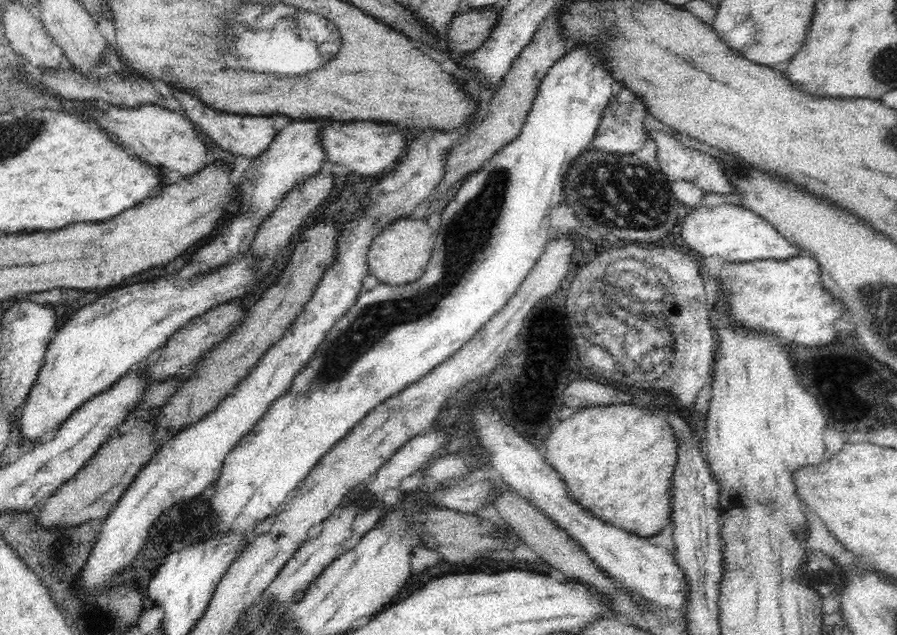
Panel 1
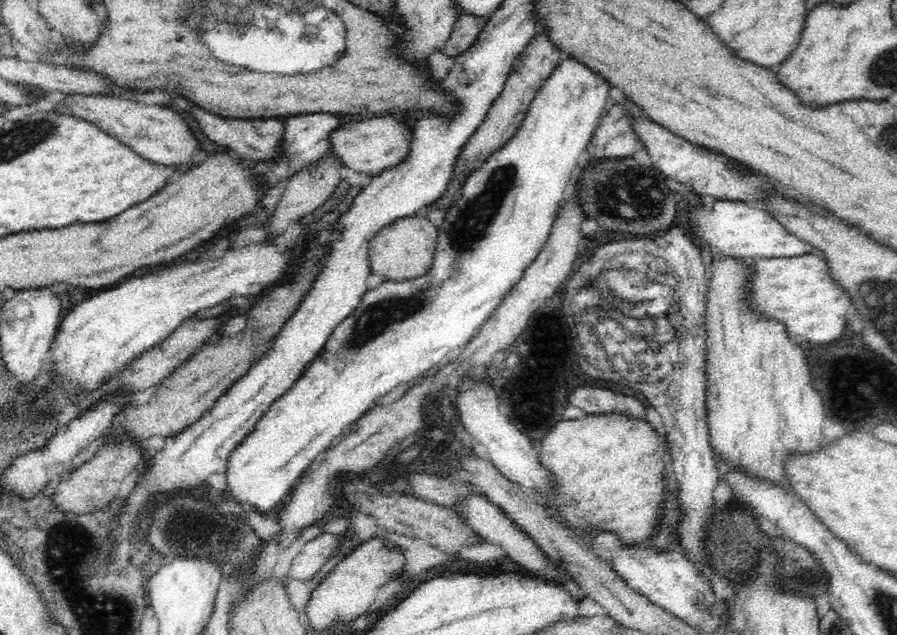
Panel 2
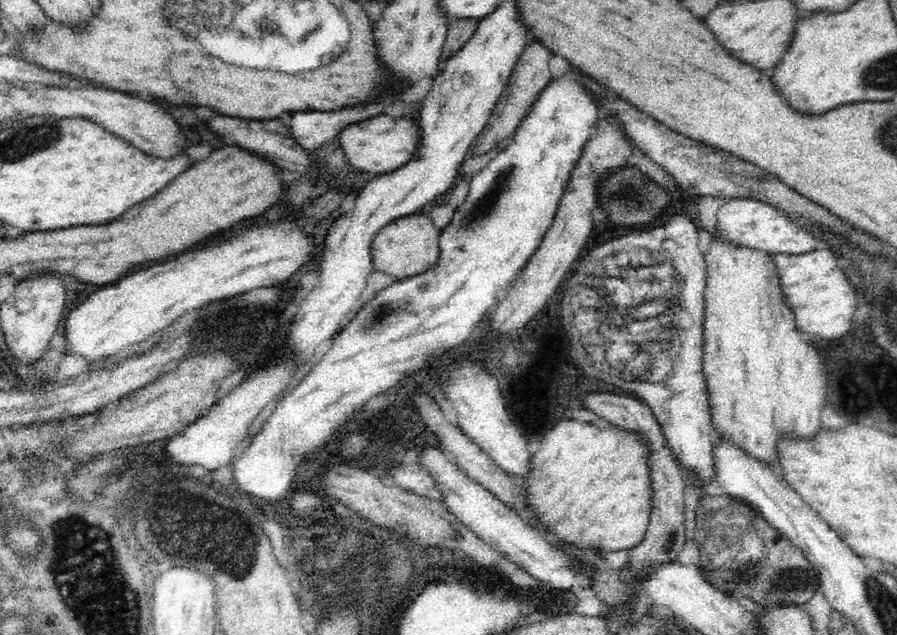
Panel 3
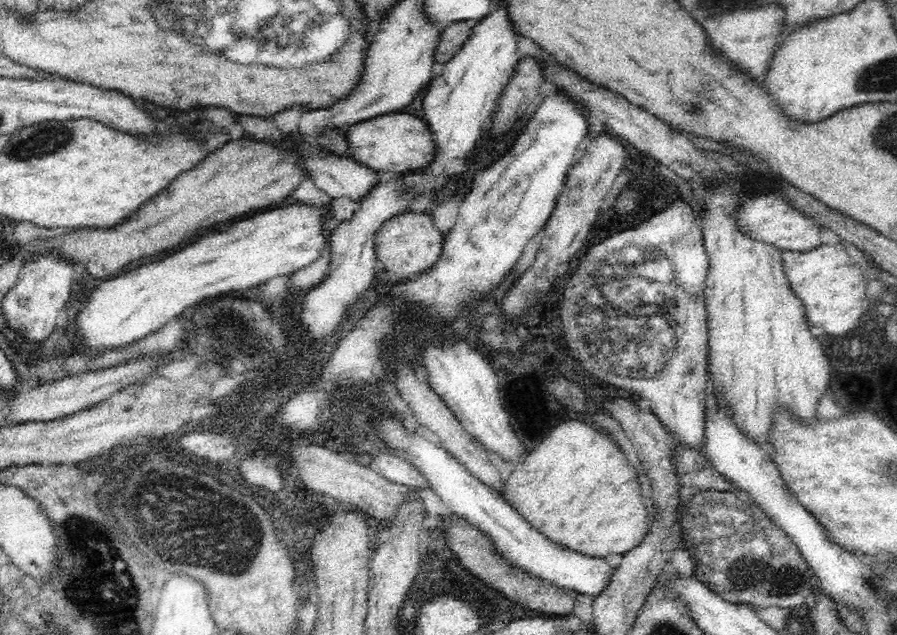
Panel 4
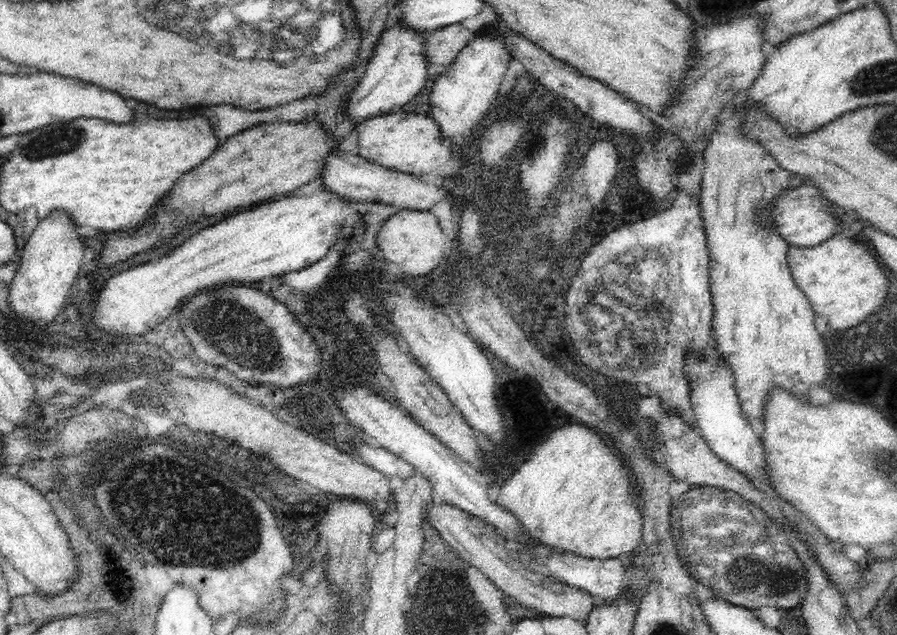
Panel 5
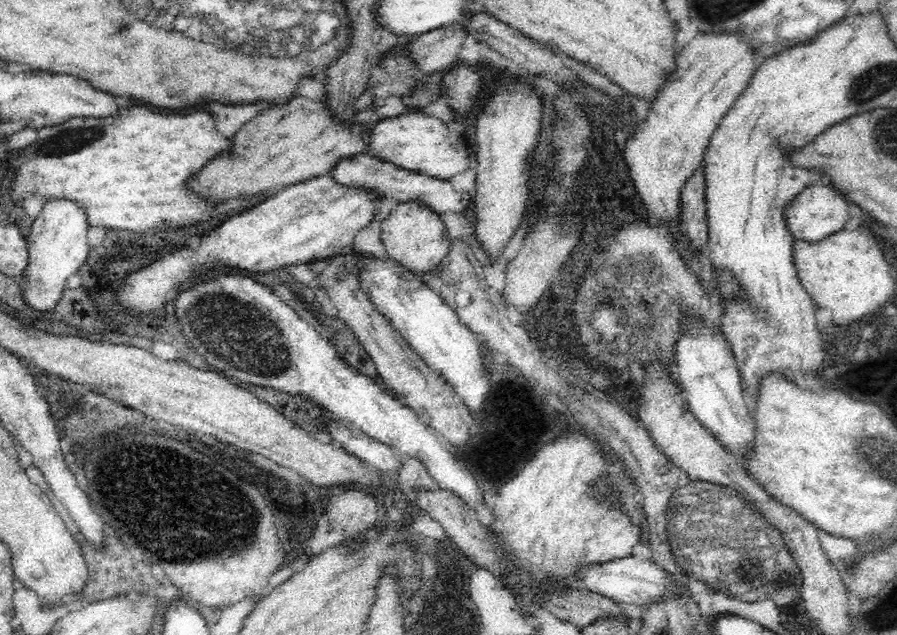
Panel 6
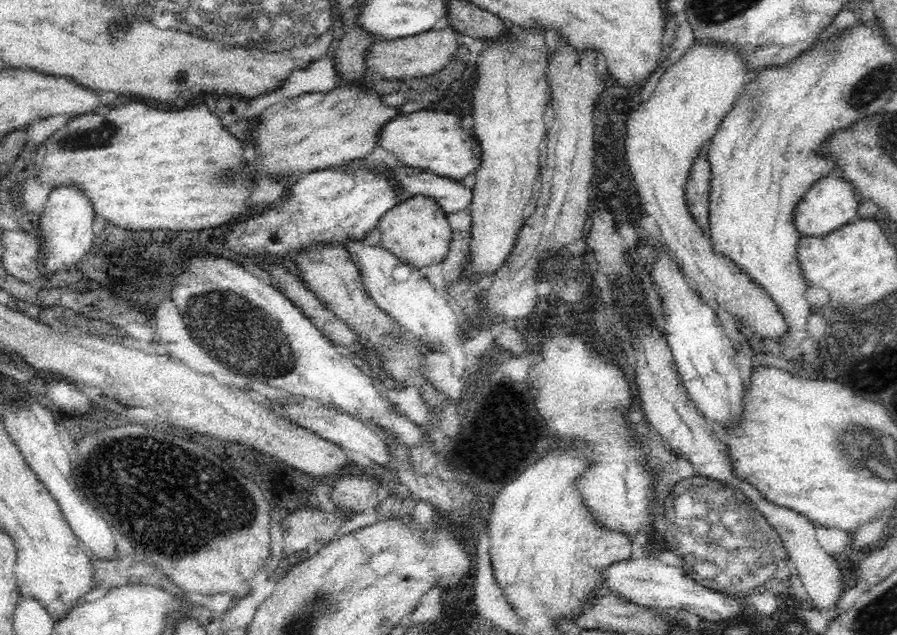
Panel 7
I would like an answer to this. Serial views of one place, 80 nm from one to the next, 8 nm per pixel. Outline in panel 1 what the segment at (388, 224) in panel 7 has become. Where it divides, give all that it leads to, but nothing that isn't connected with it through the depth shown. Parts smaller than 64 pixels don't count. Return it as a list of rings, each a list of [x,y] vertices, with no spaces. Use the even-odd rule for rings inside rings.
[[[401,218],[389,224],[370,243],[367,254],[369,274],[376,276],[379,283],[404,286],[416,282],[427,269],[434,252],[437,229],[424,219]]]

